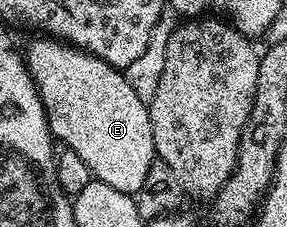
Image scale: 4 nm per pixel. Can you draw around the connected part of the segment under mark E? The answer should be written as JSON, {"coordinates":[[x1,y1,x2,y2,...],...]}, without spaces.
{"coordinates":[[37,36,37,39,29,46,29,54,27,53,27,65,29,75,33,78,33,83,37,85,37,91,41,93,41,102,45,106,45,118,49,121,49,132,53,135,58,143,64,144,68,149,79,152,79,160,83,160,83,164,87,164,90,175,96,181,103,184,111,184,111,188,119,188,119,192,124,194,136,195,139,188,143,188,143,180,147,177,147,168,151,168,151,164,155,160,155,151,153,149,153,133,151,132,151,120,149,119,149,107,143,99,135,96,135,88,131,88,131,84,125,78,124,73,118,67,112,66,104,62,102,58,96,58,93,54,88,54,86,50,79,50,75,46,68,45,58,39,48,36]]}

